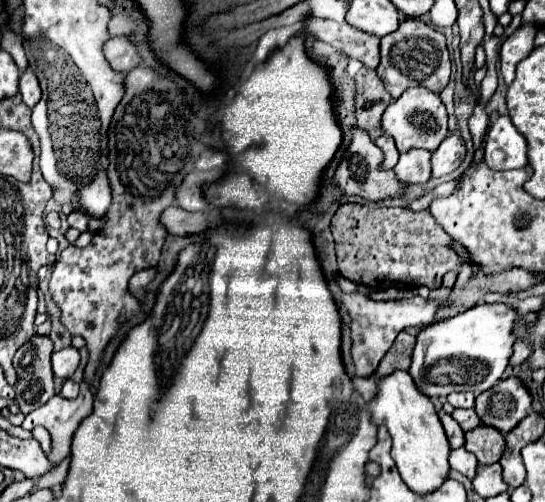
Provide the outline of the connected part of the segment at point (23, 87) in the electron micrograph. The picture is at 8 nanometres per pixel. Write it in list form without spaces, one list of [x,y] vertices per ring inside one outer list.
[[[26,67],[20,77],[20,93],[24,97],[24,103],[28,107],[34,107],[40,101],[40,83],[36,81],[36,75],[32,73],[32,67]]]

